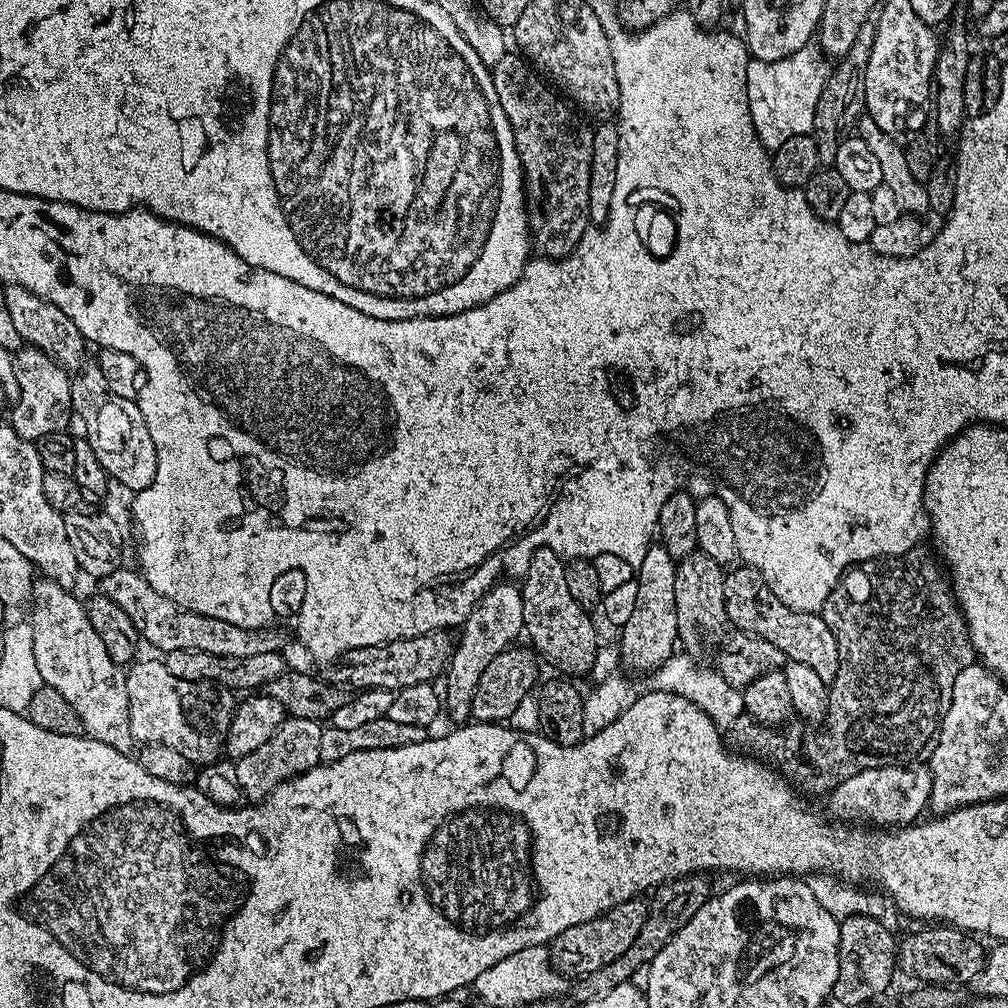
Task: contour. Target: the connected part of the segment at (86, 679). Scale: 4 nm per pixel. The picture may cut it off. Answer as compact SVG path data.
M52 580L41 581L35 585L34 592L44 600L37 602L30 619L34 630L34 658L38 661L41 681L70 702L81 718L85 733L92 739L106 742L106 746L114 746L119 752L131 753L134 741L128 717L125 669L106 654L102 638L94 634L94 626L90 626L90 618L86 618L84 604Z

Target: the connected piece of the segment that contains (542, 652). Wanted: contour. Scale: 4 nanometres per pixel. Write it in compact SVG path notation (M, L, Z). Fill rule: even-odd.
M539 548L530 558L530 566L522 573L524 584L519 585L522 594L522 618L524 619L525 637L529 636L531 647L538 653L539 659L545 665L553 664L557 673L568 678L577 678L583 672L588 672L596 664L596 628L592 625L589 609L578 606L574 602L570 590L566 587L565 561L554 550Z

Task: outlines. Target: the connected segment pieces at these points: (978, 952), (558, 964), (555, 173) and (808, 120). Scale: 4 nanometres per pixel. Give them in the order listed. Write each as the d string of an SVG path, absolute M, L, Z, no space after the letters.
M924 926L921 932L912 932L898 944L898 964L912 976L924 980L928 986L949 986L975 981L983 973L986 948L975 935L965 934L960 928L951 926Z
M643 899L627 900L590 922L562 930L562 934L555 936L550 945L551 962L556 972L572 978L583 978L594 970L602 970L606 962L614 962L614 958L630 950L630 942L634 942L638 930L642 930L644 919L648 917L648 907Z
M512 50L505 51L504 56L498 58L496 64L491 65L490 71L494 90L498 90L498 102L502 102L502 110L506 110L506 118L512 127L516 149L520 155L520 166L524 169L527 191L531 195L533 192L534 195L544 199L540 204L540 216L544 221L537 228L535 225L531 229L531 243L535 251L536 248L540 251L537 253L541 257L549 260L562 260L564 257L560 252L568 256L576 251L582 234L590 226L588 203L590 202L592 128L586 121L579 120L575 116L577 113L570 107L569 101L557 95L550 87L549 81L523 55Z
M814 44L796 50L794 54L787 55L778 62L749 59L746 72L747 102L750 106L751 121L754 122L755 132L765 148L775 150L793 136L812 133L814 112L830 71L829 63L828 65L826 63L828 62L823 52Z

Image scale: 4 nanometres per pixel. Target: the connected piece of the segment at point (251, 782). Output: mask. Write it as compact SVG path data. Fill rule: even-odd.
M293 716L285 718L280 728L262 746L253 753L237 759L237 781L243 795L249 801L259 802L269 796L278 785L287 780L293 780L295 776L301 776L303 772L309 772L321 763L320 751L322 750L322 734L324 728L321 721L307 720Z

